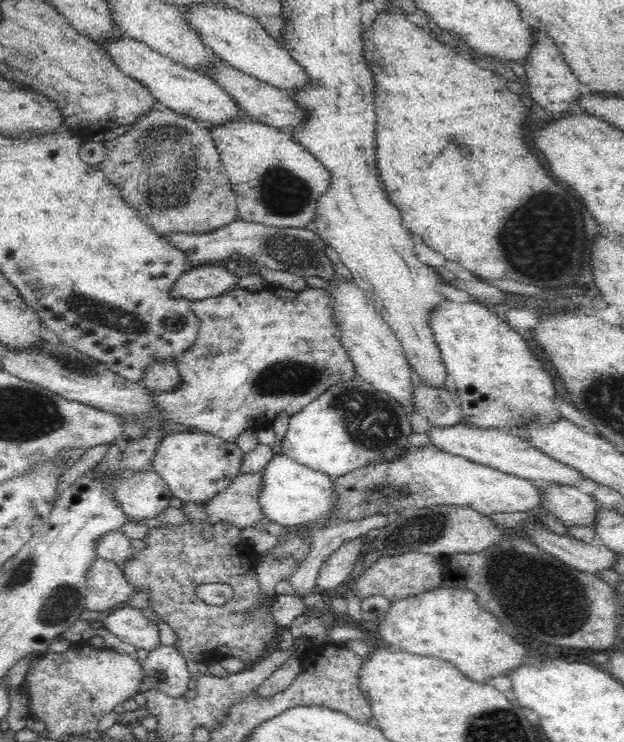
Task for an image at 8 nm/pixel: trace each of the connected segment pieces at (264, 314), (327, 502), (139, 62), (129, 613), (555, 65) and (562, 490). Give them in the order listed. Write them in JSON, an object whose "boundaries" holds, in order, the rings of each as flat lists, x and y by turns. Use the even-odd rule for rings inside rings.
{"boundaries":[[[268,284,266,288,256,290,256,292,240,288,224,292,218,296,208,297,204,300,194,301,191,304,191,311,199,318,196,340,190,345,190,348,175,356,173,360,174,371,179,372,180,381,182,381,180,386,171,391,158,391,148,388,153,398,155,398,155,406,165,416,163,420,197,428,196,430,200,432,212,434,226,442,235,442,245,430,258,431,272,425,274,417,279,412,286,412,291,417,300,412,307,404,310,404,317,396,320,396,327,388,334,386,334,384,340,384,340,382,350,382,354,377,358,377,356,368,353,367,347,350,341,346,340,329,336,326,336,318,333,318,332,303,333,298,323,288,311,288,308,286,301,291,290,291,274,284]],[[275,453,261,472,261,487,257,494,257,502,267,520,282,526,299,527,314,523,323,525,337,509,338,498,332,476,312,470,304,464,298,464,289,456]],[[116,35,106,40,97,42,104,50,108,51,109,58,117,67,130,78,137,80,148,89,148,93,156,99,160,107,168,108,182,116,188,116,194,121,210,126,222,126,232,120,249,120,256,122,238,109,232,95,222,91,220,87,200,70,195,71,184,65,176,64,159,52,154,52,149,46,137,42,137,40]],[[127,604,112,608,102,622,108,632,137,650,154,650,160,646,158,625,149,619,148,613]],[[534,26,531,28,531,33,533,34,534,44,530,47,529,53,522,63,526,72,524,84,528,86,528,88,525,88,525,95,548,113,551,112,556,119,569,112,578,111,578,100,580,100,581,93,584,90,583,85,563,58,549,34,542,27]],[[536,482,541,487,541,508,554,514,568,526,595,526,595,512,600,505,591,494,570,485]]]}

